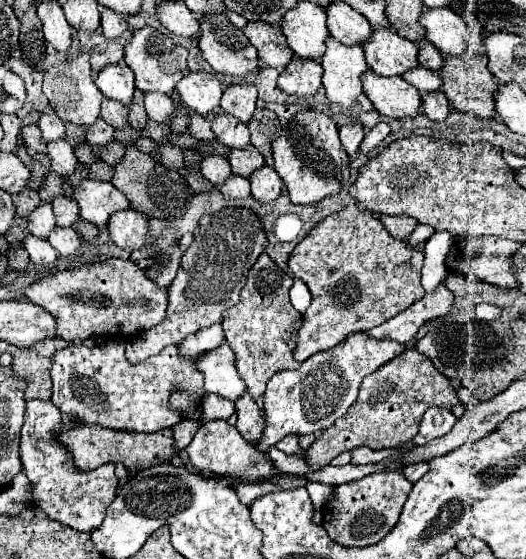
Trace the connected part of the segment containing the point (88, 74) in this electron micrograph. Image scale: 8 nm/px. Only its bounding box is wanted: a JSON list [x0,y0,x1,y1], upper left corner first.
[42,53,104,125]

